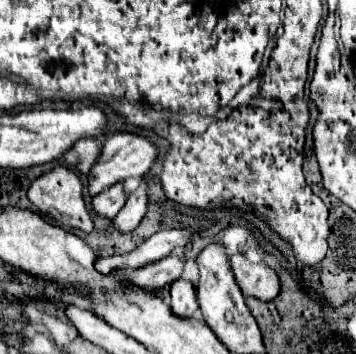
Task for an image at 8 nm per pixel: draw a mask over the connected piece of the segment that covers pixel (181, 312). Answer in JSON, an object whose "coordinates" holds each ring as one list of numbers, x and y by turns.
{"coordinates":[[176,280,172,284,172,288,170,288,170,294,172,294,170,310,172,310,174,316,190,318,194,314,194,310,198,308,198,304,196,304,196,288,190,282]]}

